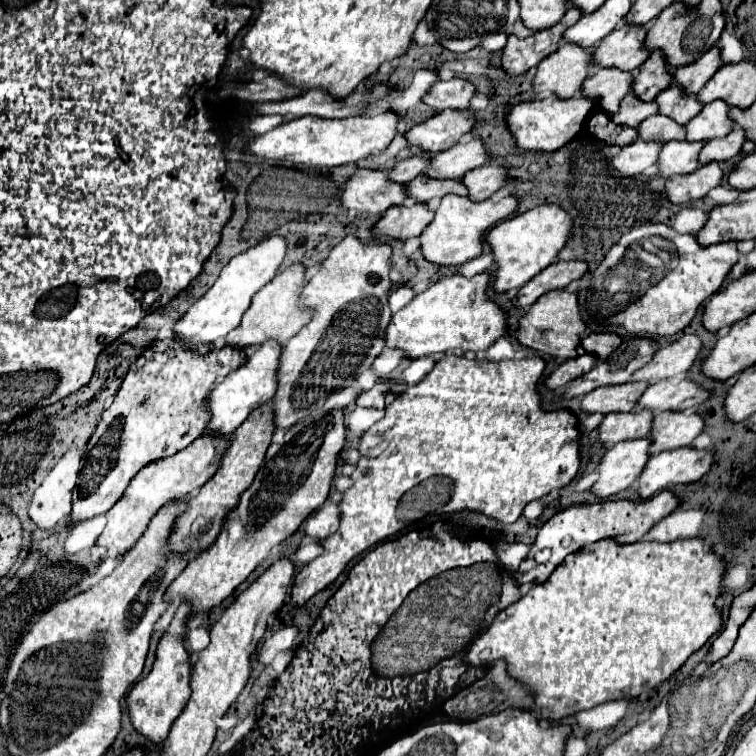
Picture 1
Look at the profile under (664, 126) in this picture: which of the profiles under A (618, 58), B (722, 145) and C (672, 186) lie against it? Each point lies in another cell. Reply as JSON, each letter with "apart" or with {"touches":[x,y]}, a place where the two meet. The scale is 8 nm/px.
{"A":"apart","B":"apart","C":"apart"}

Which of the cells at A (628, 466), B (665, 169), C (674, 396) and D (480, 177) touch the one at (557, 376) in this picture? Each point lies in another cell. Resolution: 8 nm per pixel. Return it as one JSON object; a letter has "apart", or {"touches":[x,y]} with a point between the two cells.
{"A":"apart","B":"apart","C":"apart","D":"apart"}

